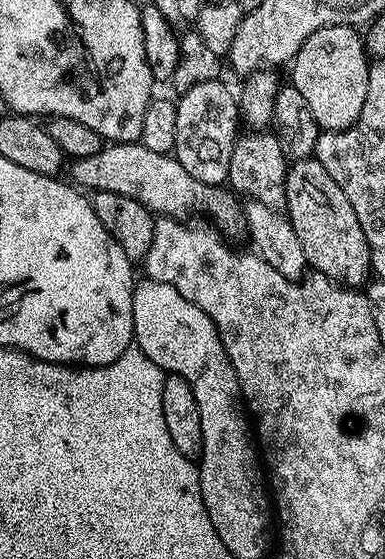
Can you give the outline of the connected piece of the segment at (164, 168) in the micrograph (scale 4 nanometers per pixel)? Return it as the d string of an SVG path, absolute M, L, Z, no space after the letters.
M141 141L110 143L92 157L75 160L72 166L74 181L79 188L90 187L94 191L127 195L143 203L149 211L179 221L189 220L193 211L198 215L211 215L227 240L247 234L244 207L241 202L238 204L239 196L233 190L221 186L210 187L207 183L196 181L196 177L192 177L192 173L188 173L188 169L184 169L184 165L180 165L173 154L152 153L152 149L148 149Z

